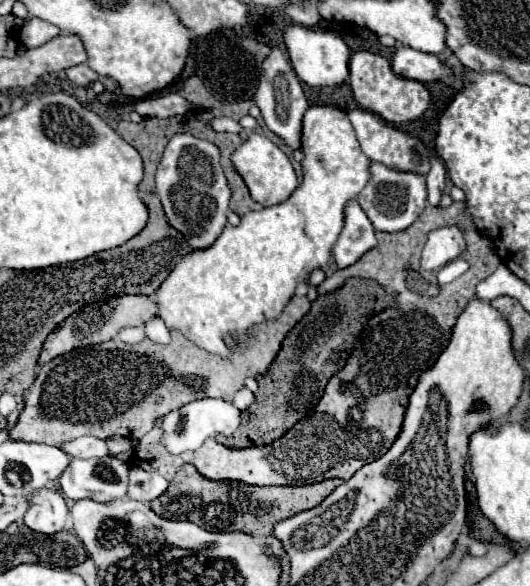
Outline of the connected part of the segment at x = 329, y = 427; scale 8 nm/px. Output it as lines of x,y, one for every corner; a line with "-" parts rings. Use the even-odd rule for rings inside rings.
453,202
443,210
427,206
425,212
407,230
395,234
377,232
377,240
379,246
363,254
359,262
343,270
335,270
325,282
317,286
319,294
325,294
339,288
345,278
373,278
385,290
391,290
399,304
397,310
385,310
383,314
377,314
369,320
359,348
353,350
345,368
329,380
325,394
317,404
317,408
323,408
321,412
315,410
313,418
299,420
287,434
265,446
229,448
219,444
215,438
209,438
197,452
183,452
179,456
163,448
161,418
157,418
153,430
149,432
151,460
135,452
139,462
137,466
149,472
159,470
167,480
173,480
175,470
189,462
209,480
237,480
253,486
303,486
323,482
327,478
349,480
361,466
383,456
401,430
407,398
417,384
419,374
427,370
447,346
457,316
465,310
469,298
475,296
475,284
493,274
501,260
495,254
489,238
481,236
467,218
463,202
-
447,224
459,224
463,228
467,240
465,258
471,264
471,270
453,284
441,286
439,294
433,296
435,272
429,274
419,268
419,250
423,248
427,238
425,234
431,228
441,228

